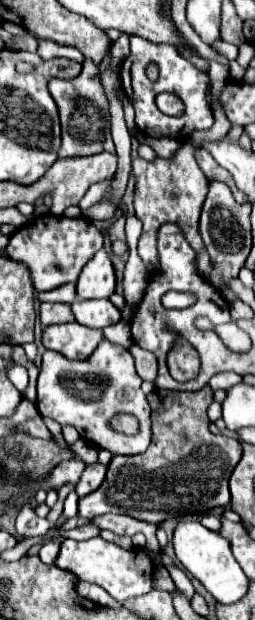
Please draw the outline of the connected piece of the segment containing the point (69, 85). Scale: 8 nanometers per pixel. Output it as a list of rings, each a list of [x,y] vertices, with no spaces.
[[[86,58],[80,76],[72,80],[52,78],[48,90],[58,106],[60,124],[62,124],[62,146],[58,158],[76,158],[76,156],[94,156],[100,152],[114,152],[114,142],[110,134],[110,100],[106,90],[102,90],[98,66]]]

